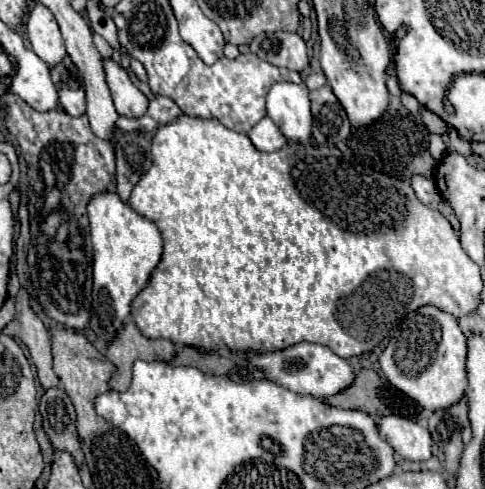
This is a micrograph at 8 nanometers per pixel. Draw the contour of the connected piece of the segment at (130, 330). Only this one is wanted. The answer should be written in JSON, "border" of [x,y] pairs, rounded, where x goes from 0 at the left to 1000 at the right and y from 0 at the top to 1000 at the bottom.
{"border":[[[262,658],[245,675],[233,703],[221,712],[221,732],[241,748],[241,765],[229,777],[233,798],[262,798],[270,789],[270,748],[278,736],[340,736],[353,740],[365,716],[348,695],[299,691],[278,658]]]}

